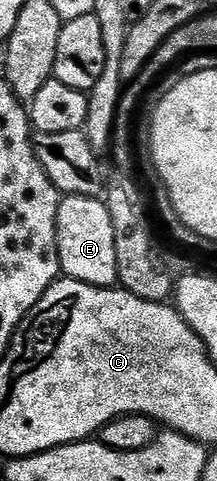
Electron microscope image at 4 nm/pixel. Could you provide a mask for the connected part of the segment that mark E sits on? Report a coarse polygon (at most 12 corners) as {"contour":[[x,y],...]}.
{"contour":[[107,201],[60,203],[60,268],[91,286],[120,280]]}

